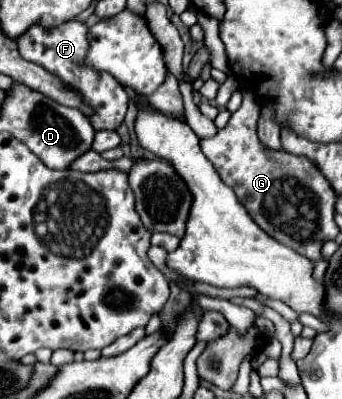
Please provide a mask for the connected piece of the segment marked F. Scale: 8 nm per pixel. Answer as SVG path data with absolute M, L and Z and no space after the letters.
M66 20L54 28L42 28L42 24L34 24L26 36L18 36L16 44L20 50L20 56L24 60L42 64L42 68L50 70L54 76L66 84L66 88L74 88L86 104L90 104L90 124L94 130L118 130L118 126L124 122L126 110L128 110L128 96L122 90L122 86L114 80L114 76L108 76L108 72L94 72L86 64L86 52L90 48L88 40L88 26L80 20Z

